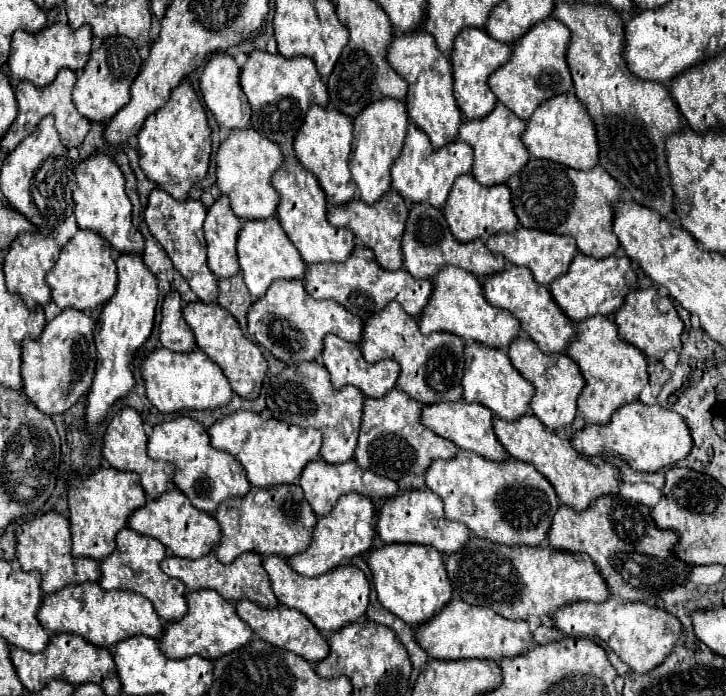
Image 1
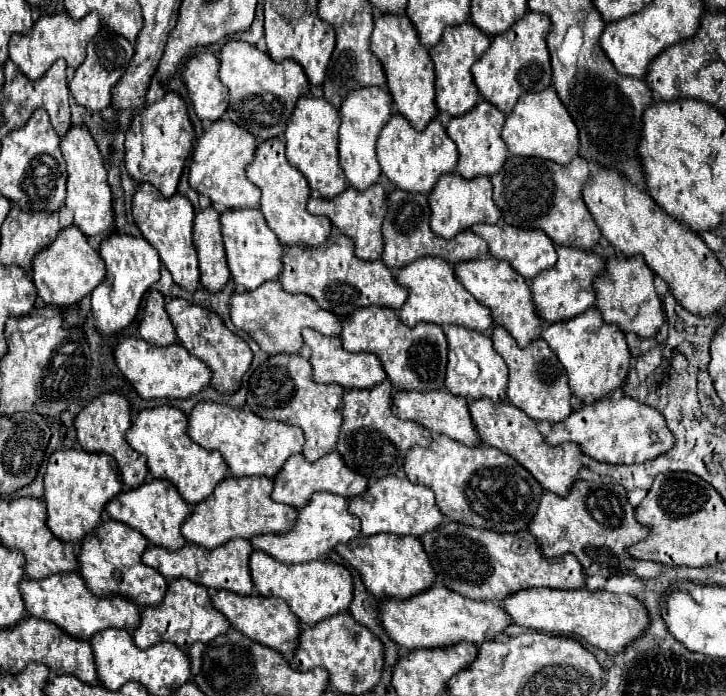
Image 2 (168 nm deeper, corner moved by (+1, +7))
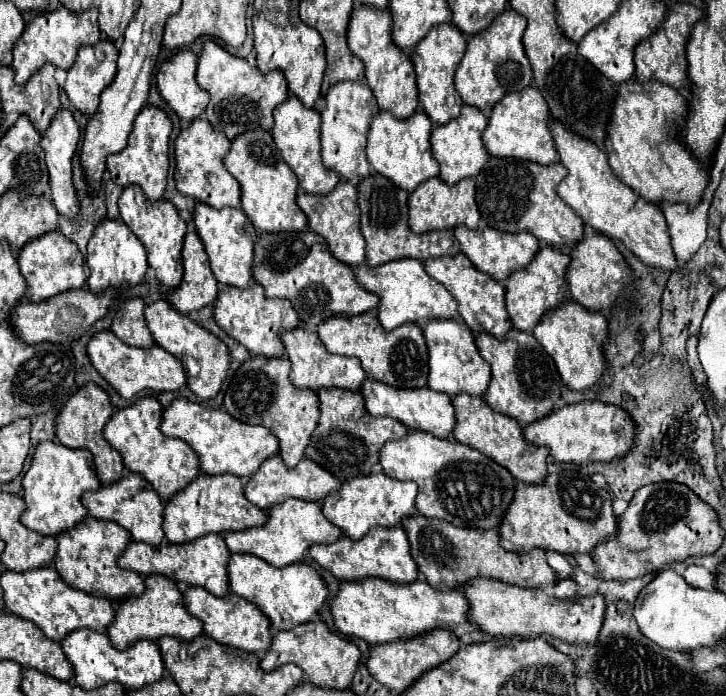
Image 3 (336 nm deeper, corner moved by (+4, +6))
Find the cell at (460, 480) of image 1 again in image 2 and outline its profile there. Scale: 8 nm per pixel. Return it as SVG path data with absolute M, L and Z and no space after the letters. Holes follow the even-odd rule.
M435 435L429 447L411 449L405 473L411 483L433 489L439 511L451 521L499 533L525 531L545 493L539 481L507 453L489 445L467 447L445 435Z

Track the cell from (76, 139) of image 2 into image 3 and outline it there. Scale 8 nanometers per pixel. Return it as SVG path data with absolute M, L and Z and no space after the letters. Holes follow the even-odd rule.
M60 108L56 112L56 116L52 118L50 126L42 132L42 140L40 140L40 146L44 148L46 152L46 166L48 166L48 174L50 174L50 190L52 190L52 204L54 208L58 210L58 214L62 216L68 216L68 218L74 218L76 212L78 212L78 200L76 200L76 192L72 188L72 174L70 174L70 158L72 154L76 152L76 146L78 146L78 140L80 140L80 130L78 130L78 124L72 116L70 110L66 108Z

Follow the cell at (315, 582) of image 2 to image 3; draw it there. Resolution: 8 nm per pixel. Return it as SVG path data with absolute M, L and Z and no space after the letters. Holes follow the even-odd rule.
M232 554L228 560L228 586L230 592L238 594L240 598L254 602L270 620L270 630L290 630L298 624L308 622L318 614L322 604L328 598L328 590L320 574L302 562L276 568L268 566L268 562L252 556L252 554Z

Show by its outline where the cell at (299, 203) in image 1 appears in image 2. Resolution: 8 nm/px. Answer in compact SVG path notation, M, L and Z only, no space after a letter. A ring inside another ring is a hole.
M275 137L271 141L263 141L257 147L257 155L251 167L247 167L247 177L261 189L261 211L267 219L269 229L277 235L277 239L285 247L303 245L303 247L321 247L333 229L333 223L327 217L315 217L307 213L309 199L309 183L299 169L295 169L285 157L285 139Z

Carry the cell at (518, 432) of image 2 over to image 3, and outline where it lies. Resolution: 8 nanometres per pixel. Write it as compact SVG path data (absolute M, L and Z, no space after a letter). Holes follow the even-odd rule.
M470 394L452 396L452 406L456 412L456 426L452 430L454 440L458 440L460 444L468 444L468 446L480 450L484 456L496 460L518 482L526 482L526 484L544 482L544 476L548 474L546 472L548 452L544 450L544 446L530 446L528 442L524 442L522 428L518 426L518 422L514 418L488 410L488 406L484 406L484 398L470 396Z

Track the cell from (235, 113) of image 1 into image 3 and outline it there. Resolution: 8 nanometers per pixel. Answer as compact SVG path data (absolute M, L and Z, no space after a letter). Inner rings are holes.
M180 50L164 60L156 72L158 94L184 122L198 118L208 104L208 96L196 86L196 60L194 52Z

